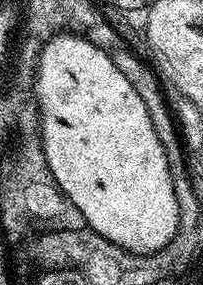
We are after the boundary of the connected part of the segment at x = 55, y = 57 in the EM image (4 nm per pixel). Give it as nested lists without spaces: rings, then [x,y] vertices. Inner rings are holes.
[[[55,33],[42,47],[41,53],[37,55],[33,97],[36,99],[38,113],[41,117],[41,138],[47,166],[59,189],[83,213],[87,227],[100,236],[112,240],[117,246],[132,251],[133,254],[155,254],[158,250],[167,249],[175,241],[174,238],[178,231],[178,205],[176,204],[176,192],[172,184],[166,147],[160,137],[160,130],[154,127],[154,122],[150,119],[153,118],[152,111],[144,104],[144,100],[136,92],[136,88],[132,84],[128,84],[128,76],[124,76],[124,72],[120,72],[120,68],[114,62],[113,57],[77,33]]]

